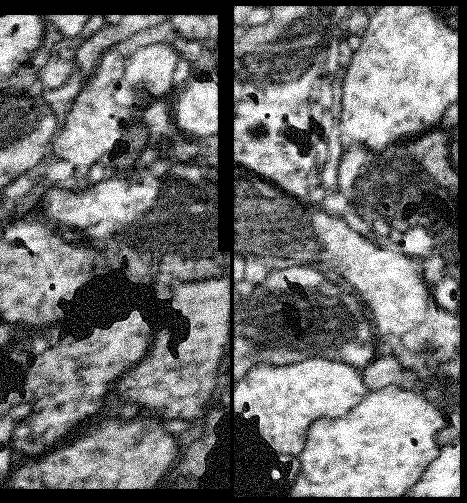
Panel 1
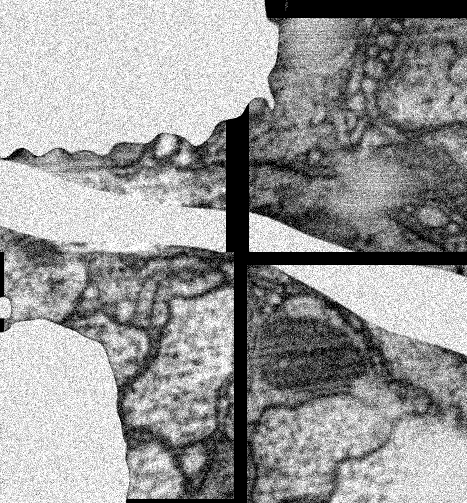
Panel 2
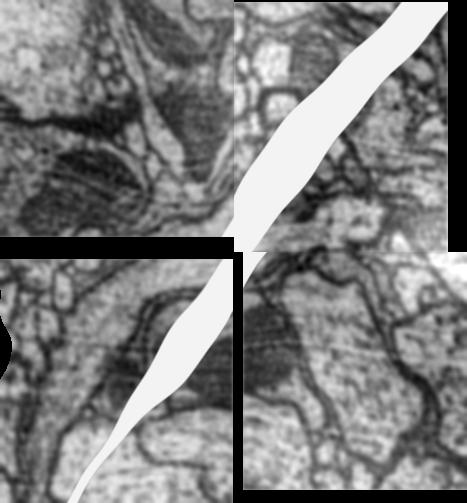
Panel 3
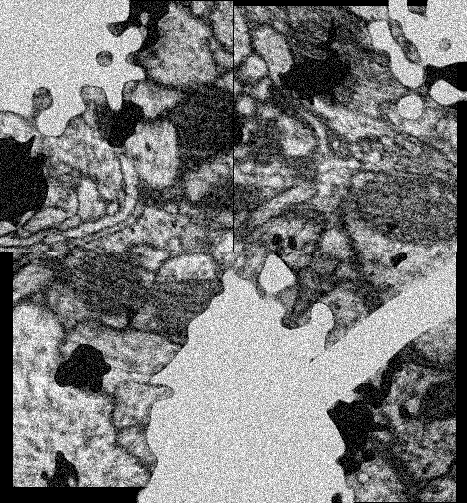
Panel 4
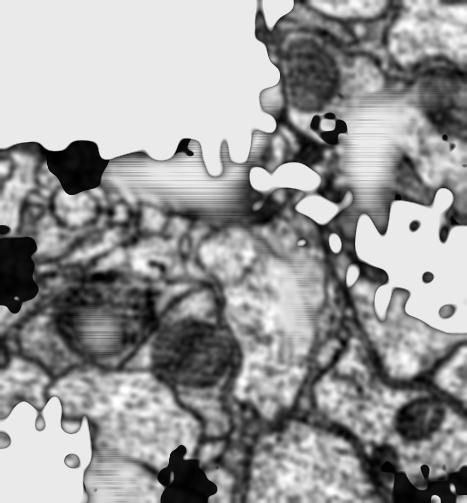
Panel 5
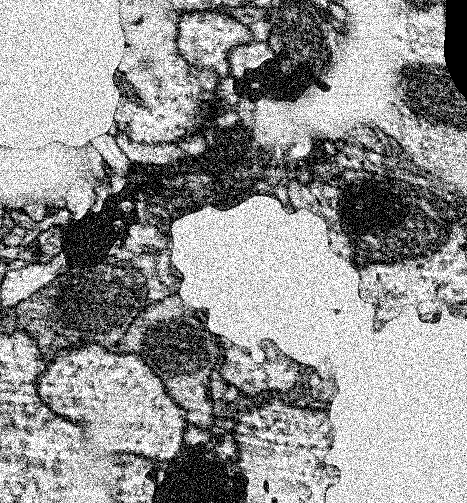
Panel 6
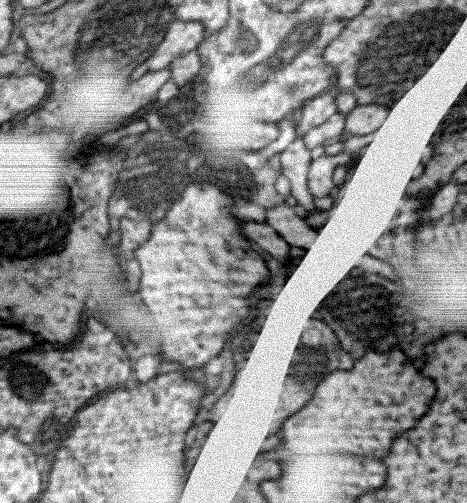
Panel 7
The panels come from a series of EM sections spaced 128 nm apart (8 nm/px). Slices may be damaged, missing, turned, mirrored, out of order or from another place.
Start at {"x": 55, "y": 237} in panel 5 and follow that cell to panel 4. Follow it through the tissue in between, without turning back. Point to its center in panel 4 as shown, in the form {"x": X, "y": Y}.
{"x": 46, "y": 218}

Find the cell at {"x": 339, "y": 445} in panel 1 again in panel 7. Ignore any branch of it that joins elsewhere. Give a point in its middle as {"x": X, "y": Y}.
{"x": 444, "y": 485}

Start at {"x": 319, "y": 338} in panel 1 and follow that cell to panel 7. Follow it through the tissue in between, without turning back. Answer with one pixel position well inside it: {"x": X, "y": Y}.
{"x": 302, "y": 358}

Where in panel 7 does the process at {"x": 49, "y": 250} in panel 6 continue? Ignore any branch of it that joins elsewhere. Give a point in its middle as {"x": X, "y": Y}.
{"x": 370, "y": 317}

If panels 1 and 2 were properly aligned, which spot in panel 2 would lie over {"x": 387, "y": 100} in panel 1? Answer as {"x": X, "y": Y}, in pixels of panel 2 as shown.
{"x": 422, "y": 103}

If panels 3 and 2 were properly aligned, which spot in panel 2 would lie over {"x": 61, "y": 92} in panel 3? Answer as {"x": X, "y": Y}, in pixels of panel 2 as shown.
{"x": 431, "y": 97}

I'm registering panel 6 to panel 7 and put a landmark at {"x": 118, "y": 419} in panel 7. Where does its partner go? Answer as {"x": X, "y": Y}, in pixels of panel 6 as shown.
{"x": 314, "y": 437}

